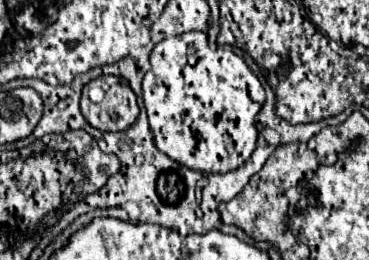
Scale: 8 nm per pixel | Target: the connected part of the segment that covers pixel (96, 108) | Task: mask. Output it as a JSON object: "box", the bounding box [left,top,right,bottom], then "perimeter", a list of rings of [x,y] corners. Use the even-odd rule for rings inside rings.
{"box":[80,75,140,131],"perimeter":[[[102,75],[84,85],[82,99],[80,99],[80,111],[84,119],[100,131],[128,129],[140,113],[136,105],[136,95],[130,89],[128,81],[122,77],[114,77],[114,75]],[[94,85],[102,87],[106,93],[102,103],[92,103],[88,99],[88,89]]]}

